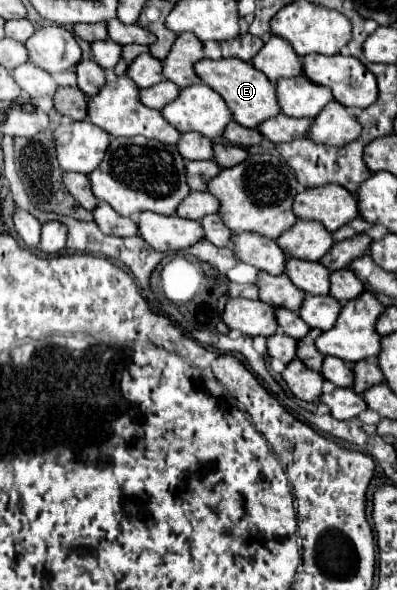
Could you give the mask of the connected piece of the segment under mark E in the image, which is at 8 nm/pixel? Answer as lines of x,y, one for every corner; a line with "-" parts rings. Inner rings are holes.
201,58
195,64
195,74
225,100
233,118
247,118
247,120
235,120
241,126
257,128
263,120
279,114
279,106
275,102
275,86
267,80
267,76
263,72
255,70
251,66
251,62
247,64
239,58
219,58
219,60

